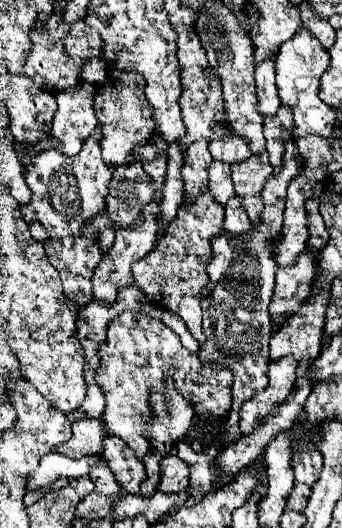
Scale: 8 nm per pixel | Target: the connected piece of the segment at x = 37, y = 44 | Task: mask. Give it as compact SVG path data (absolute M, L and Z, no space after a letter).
M48 24L42 28L32 28L32 50L26 58L24 74L32 78L40 88L52 86L54 92L60 92L62 88L70 88L80 82L80 74L86 60L66 56L66 48L62 48L60 34L52 32L54 30L50 30Z

